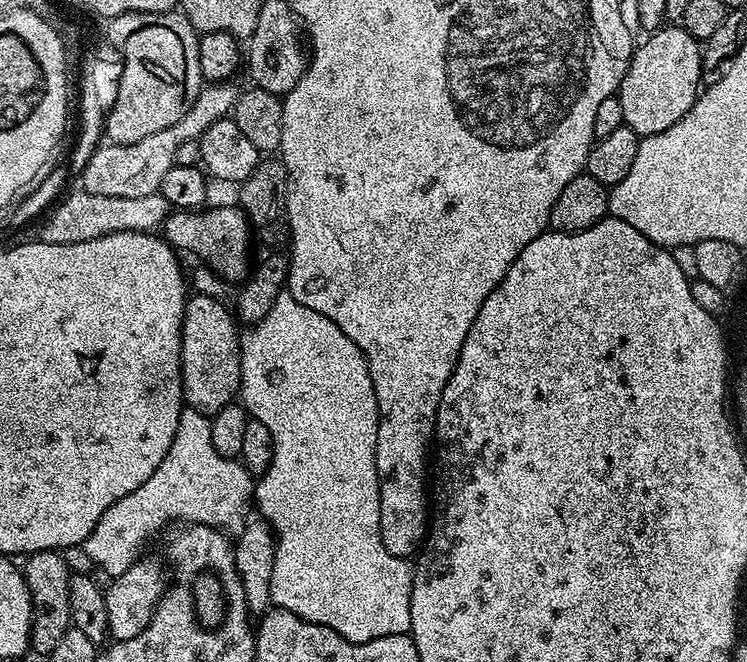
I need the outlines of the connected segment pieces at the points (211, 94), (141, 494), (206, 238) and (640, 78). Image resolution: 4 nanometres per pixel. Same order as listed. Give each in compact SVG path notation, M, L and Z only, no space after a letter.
M212 82L201 87L198 98L186 110L186 114L174 126L166 126L166 130L158 130L158 134L150 134L150 138L142 138L142 142L133 144L113 144L100 146L85 166L82 173L82 188L90 194L106 195L115 198L137 198L159 193L162 178L166 178L166 170L176 163L178 146L182 142L199 140L200 135L211 124L225 119L236 106L238 88L232 82Z
M185 407L180 413L174 442L170 442L170 450L166 450L166 458L162 458L158 470L154 470L154 474L150 474L150 478L146 478L146 482L138 486L138 490L130 490L126 498L118 498L118 502L114 502L114 506L110 506L110 510L106 510L102 518L98 518L98 526L84 539L82 551L108 575L108 578L115 578L130 570L130 566L135 564L143 553L140 551L143 550L144 543L155 532L162 531L164 527L167 529L173 522L183 522L185 525L205 524L220 529L229 537L239 536L250 516L248 504L250 508L254 500L254 477L239 459L231 460L220 456L218 450L214 450L214 438L210 438L211 425L211 419L207 415Z
M233 206L233 208L212 208L209 207L207 210L172 210L167 218L164 220L162 225L162 235L173 248L179 250L181 253L193 252L196 256L201 256L201 261L206 262L207 267L211 268L216 273L217 277L223 278L224 276L228 280L240 280L243 281L245 277L249 275L250 264L248 268L248 232L250 233L250 225L248 223L248 217L244 215L243 211L239 207Z
M661 26L645 36L648 37L641 44L639 41L635 45L618 93L625 125L641 138L674 126L694 106L702 88L701 41L695 40L683 26Z

